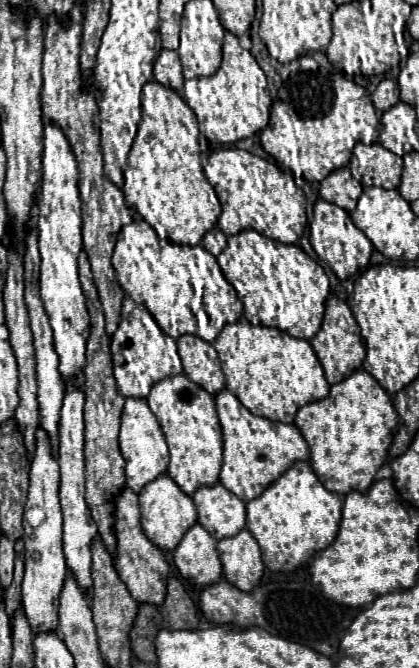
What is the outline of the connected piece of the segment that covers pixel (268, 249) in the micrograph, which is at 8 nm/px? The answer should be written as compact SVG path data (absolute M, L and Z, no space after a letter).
M243 230L241 234L229 236L227 248L217 256L217 262L227 282L233 284L233 288L237 290L237 296L245 306L245 318L253 326L277 328L301 340L311 340L319 332L321 322L323 322L323 312L325 312L325 300L329 296L329 280L327 280L325 270L313 258L309 258L297 244L287 246L255 230Z

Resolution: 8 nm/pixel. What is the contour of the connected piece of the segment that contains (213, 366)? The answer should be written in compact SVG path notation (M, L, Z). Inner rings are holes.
M185 334L177 338L177 350L183 362L185 376L207 390L211 396L217 396L225 388L225 376L221 372L221 362L215 348L201 340L199 336Z

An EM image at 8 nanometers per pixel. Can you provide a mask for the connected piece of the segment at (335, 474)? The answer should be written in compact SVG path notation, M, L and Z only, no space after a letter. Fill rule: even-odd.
M363 370L353 372L345 382L333 384L327 398L301 406L301 410L295 416L295 426L301 430L305 442L309 444L309 450L311 450L313 472L317 474L319 482L329 492L341 494L341 496L345 496L353 490L365 494L371 488L377 470L387 462L387 450L397 432L397 424L399 424L399 416L393 408L391 396L379 386L379 382L373 376L369 376Z

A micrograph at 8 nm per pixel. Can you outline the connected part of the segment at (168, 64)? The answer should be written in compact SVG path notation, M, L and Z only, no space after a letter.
M161 50L157 62L155 62L155 80L159 84L163 84L165 88L171 88L175 92L179 92L183 88L183 74L181 74L181 62L179 62L179 54L173 50Z

